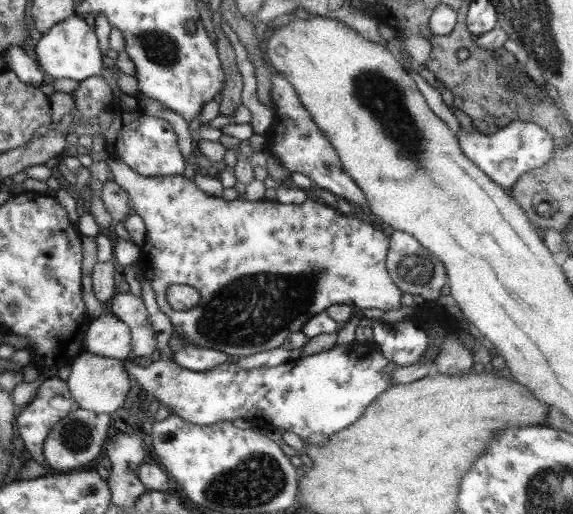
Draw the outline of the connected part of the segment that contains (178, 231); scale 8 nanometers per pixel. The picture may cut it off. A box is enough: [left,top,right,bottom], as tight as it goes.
[106,160,401,360]

